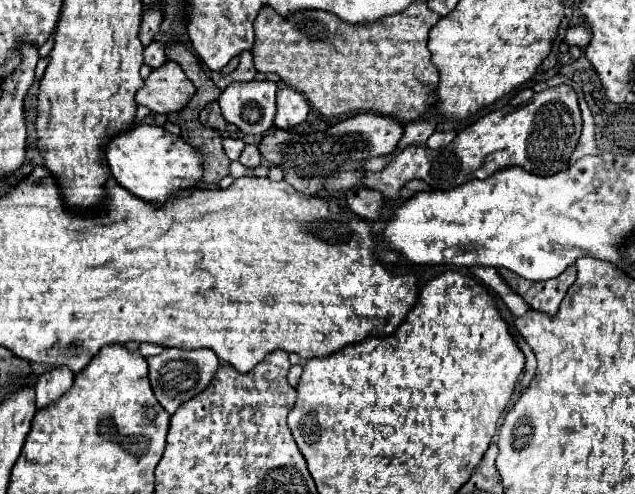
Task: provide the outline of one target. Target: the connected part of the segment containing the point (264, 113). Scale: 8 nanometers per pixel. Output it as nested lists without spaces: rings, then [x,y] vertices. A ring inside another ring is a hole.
[[[252,80],[252,82],[232,82],[218,98],[222,116],[226,122],[238,126],[244,134],[262,134],[274,126],[276,114],[276,90],[278,86],[268,80]]]

